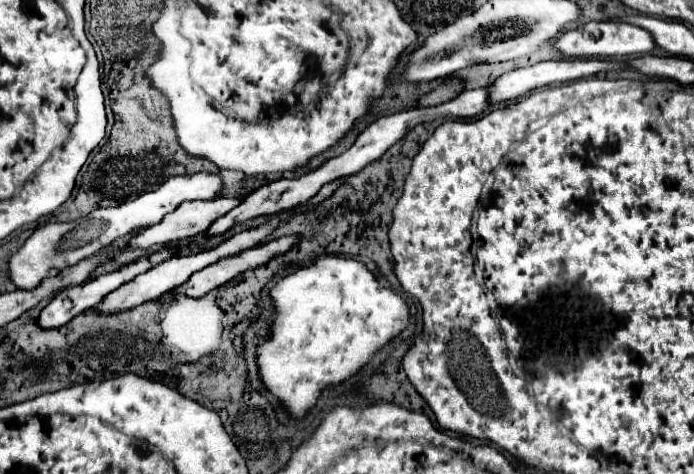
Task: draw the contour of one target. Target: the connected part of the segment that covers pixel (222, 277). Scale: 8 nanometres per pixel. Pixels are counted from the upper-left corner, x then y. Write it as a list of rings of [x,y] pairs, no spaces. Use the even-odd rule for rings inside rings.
[[[288,235],[288,237],[278,237],[274,241],[268,241],[260,247],[246,249],[234,257],[220,259],[214,265],[208,265],[200,273],[194,273],[180,289],[174,289],[172,293],[186,293],[188,297],[204,297],[212,289],[232,281],[244,271],[256,269],[260,265],[266,265],[270,259],[284,255],[288,249],[292,249],[300,241],[300,235]]]

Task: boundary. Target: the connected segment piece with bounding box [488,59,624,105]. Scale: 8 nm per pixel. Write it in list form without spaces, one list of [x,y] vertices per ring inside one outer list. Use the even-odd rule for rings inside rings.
[[[566,59],[566,61],[542,61],[530,67],[522,67],[522,69],[514,69],[508,71],[504,75],[500,75],[492,85],[488,85],[488,103],[504,103],[516,97],[522,97],[534,89],[540,87],[554,87],[560,83],[568,83],[568,81],[576,81],[582,79],[586,75],[594,75],[598,71],[610,71],[610,69],[620,69],[624,67],[622,63],[612,63],[612,61],[598,61],[598,59]]]

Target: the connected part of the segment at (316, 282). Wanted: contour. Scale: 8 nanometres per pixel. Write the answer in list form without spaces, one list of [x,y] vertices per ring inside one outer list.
[[[322,255],[310,267],[300,267],[294,273],[280,279],[268,291],[274,303],[274,321],[268,339],[256,341],[256,365],[258,377],[264,387],[282,403],[290,419],[304,419],[316,405],[322,391],[340,385],[354,377],[386,343],[390,343],[402,329],[408,327],[406,301],[382,287],[376,275],[356,259],[344,259],[338,255]]]

